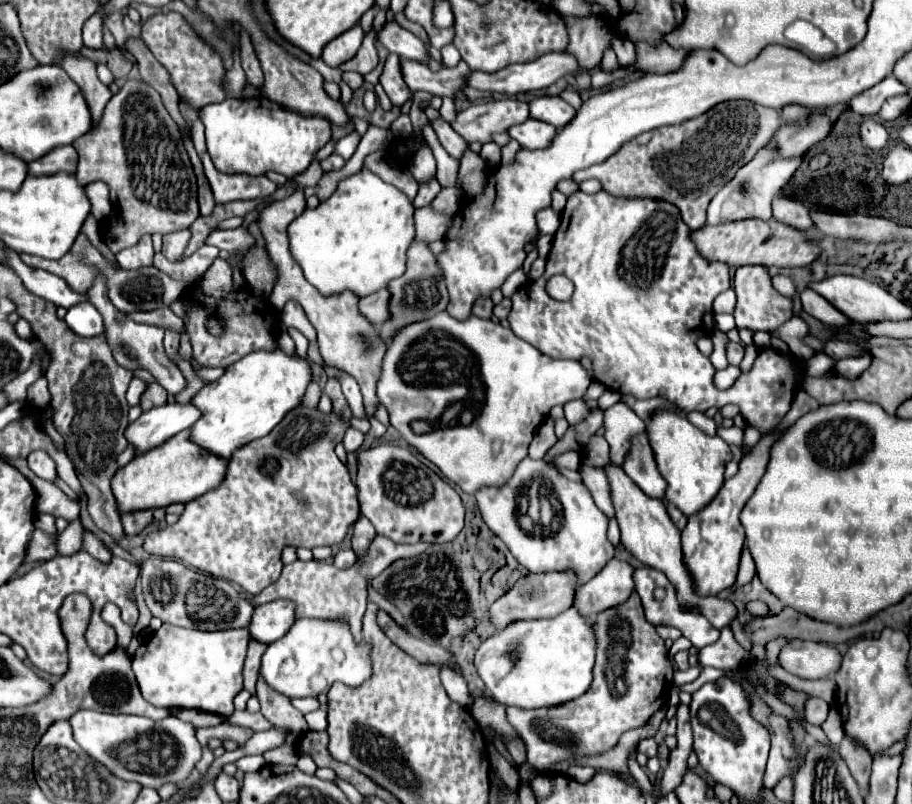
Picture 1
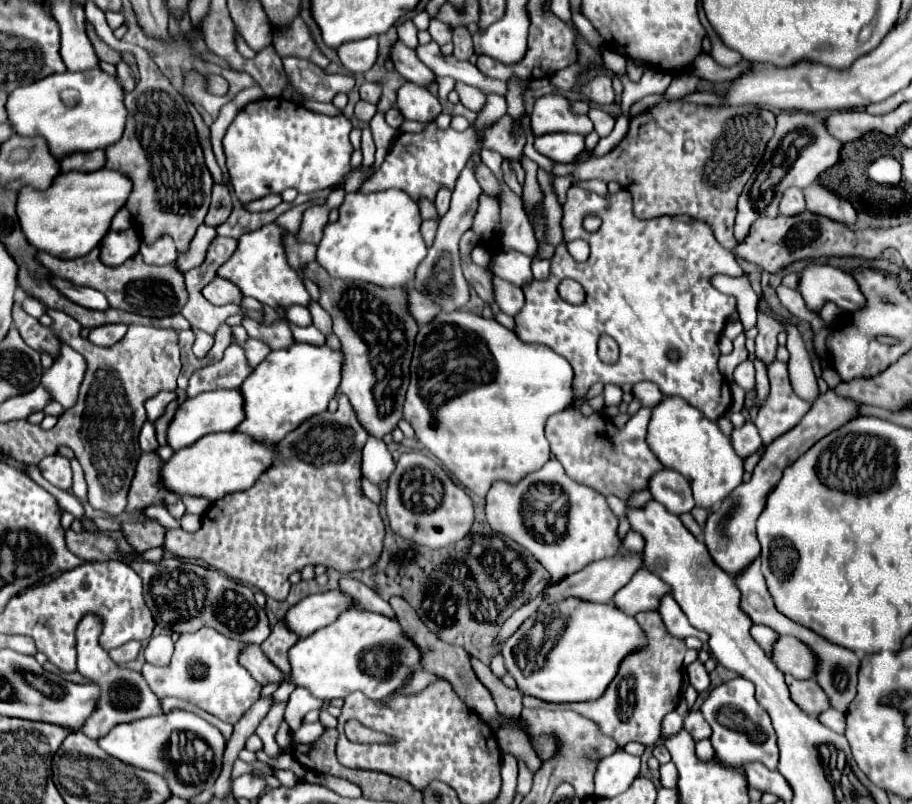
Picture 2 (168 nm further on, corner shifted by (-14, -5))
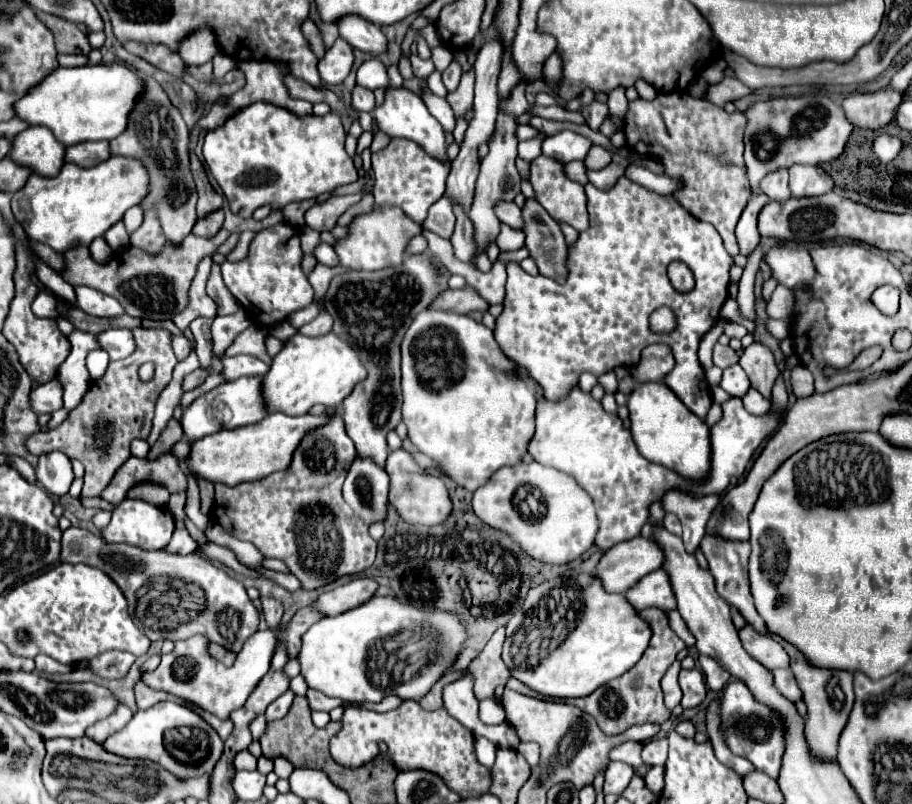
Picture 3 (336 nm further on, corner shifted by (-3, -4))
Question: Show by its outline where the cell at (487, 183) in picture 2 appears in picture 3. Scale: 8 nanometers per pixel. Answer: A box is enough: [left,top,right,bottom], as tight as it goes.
[497,203,525,229]

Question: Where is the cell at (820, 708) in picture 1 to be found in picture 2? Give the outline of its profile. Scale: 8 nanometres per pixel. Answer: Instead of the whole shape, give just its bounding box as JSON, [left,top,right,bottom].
[786,674,830,716]

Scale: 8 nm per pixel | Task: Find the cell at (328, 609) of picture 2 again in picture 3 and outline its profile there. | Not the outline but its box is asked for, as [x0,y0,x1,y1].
[313,577,379,617]

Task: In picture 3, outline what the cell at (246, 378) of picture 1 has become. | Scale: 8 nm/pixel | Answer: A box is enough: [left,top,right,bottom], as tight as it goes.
[263,331,367,415]

